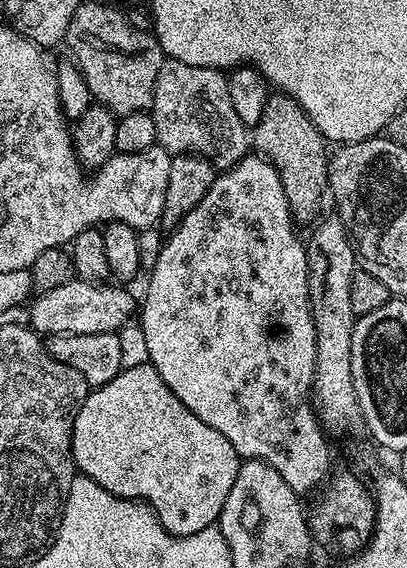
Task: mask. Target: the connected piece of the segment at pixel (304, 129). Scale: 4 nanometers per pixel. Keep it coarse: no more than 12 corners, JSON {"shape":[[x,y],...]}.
{"shape":[[272,93],[253,146],[277,168],[291,217],[314,223],[329,190],[329,143]]}

